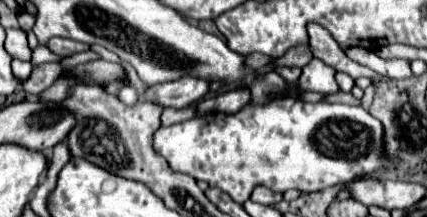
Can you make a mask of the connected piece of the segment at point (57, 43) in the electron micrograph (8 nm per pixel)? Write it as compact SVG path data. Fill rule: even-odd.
M51 37L47 47L49 47L49 51L53 51L55 55L61 55L61 57L67 57L67 55L91 49L91 45L87 45L87 43L79 43L79 41L63 39L63 37Z

